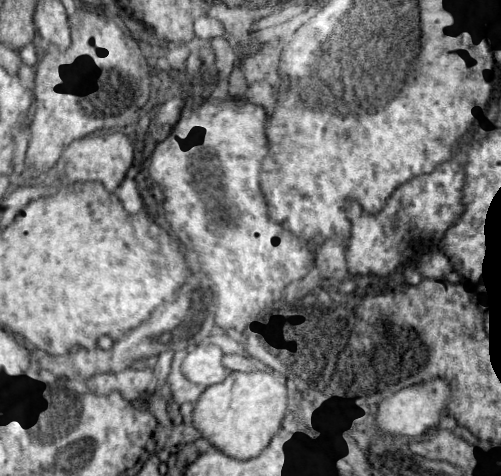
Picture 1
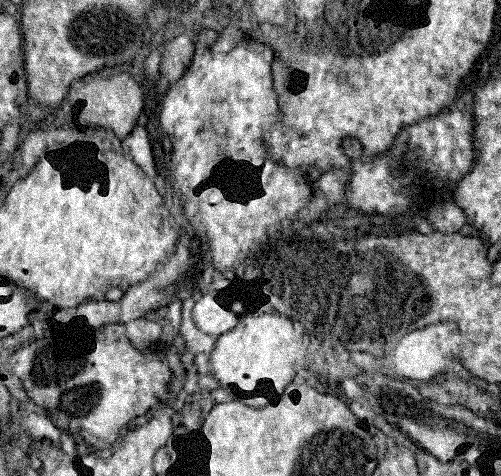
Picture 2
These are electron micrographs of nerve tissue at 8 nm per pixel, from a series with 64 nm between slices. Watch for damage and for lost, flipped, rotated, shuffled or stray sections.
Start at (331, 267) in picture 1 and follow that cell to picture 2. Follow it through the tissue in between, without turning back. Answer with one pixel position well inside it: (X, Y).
(333, 183)

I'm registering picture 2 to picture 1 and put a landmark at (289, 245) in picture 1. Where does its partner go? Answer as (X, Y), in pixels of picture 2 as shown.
(284, 181)

